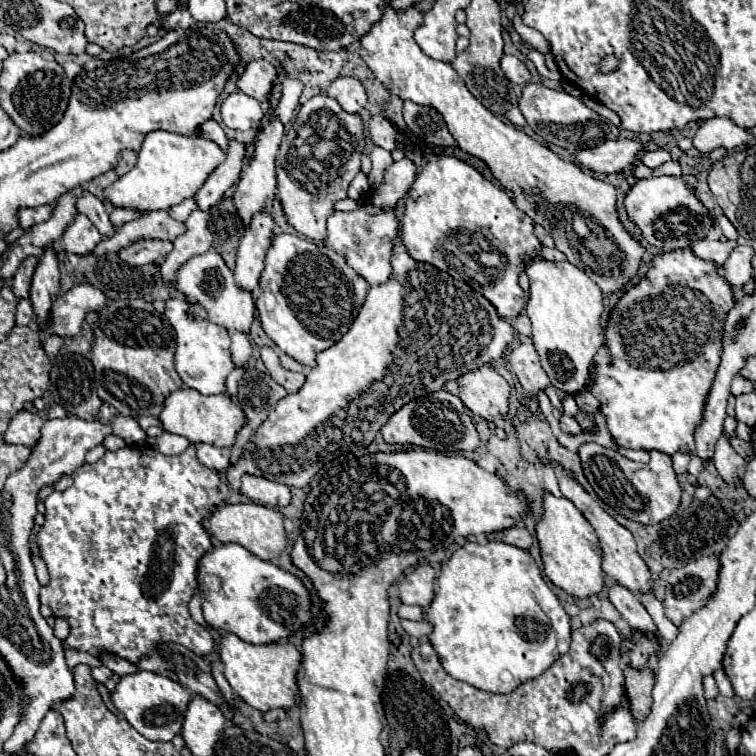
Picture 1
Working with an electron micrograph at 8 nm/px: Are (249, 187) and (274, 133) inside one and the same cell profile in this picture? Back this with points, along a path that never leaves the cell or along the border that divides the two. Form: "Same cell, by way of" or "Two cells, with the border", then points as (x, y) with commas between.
Same cell, by way of (268, 164)

